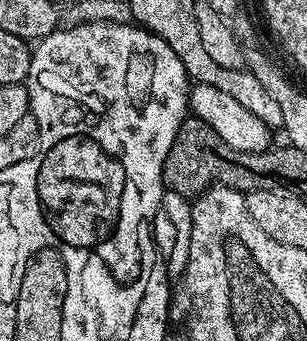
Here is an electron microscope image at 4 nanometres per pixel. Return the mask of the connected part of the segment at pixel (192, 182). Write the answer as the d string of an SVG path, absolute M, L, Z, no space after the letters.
M195 116L185 118L174 136L174 144L164 161L164 185L169 190L184 194L190 200L204 193L213 184L229 186L232 190L266 190L272 188L272 180L262 178L258 172L250 172L246 164L218 158L218 144L224 141L204 121Z

